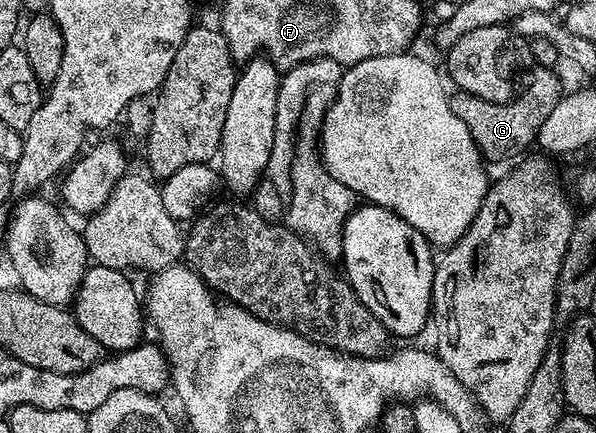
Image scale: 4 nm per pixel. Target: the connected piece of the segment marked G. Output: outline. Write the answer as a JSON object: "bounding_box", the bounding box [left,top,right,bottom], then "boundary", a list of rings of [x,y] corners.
{"bounding_box":[450,66,561,161],"boundary":[[[547,66],[532,67],[522,77],[521,91],[505,104],[494,104],[468,92],[456,91],[450,97],[453,114],[457,114],[457,118],[461,118],[461,122],[465,122],[465,126],[469,126],[469,134],[473,134],[473,142],[488,161],[507,160],[510,156],[515,155],[518,157],[528,151],[526,148],[530,144],[536,143],[541,130],[541,122],[545,122],[545,118],[549,118],[553,106],[557,106],[561,95],[559,80],[551,72],[554,71]]]}

